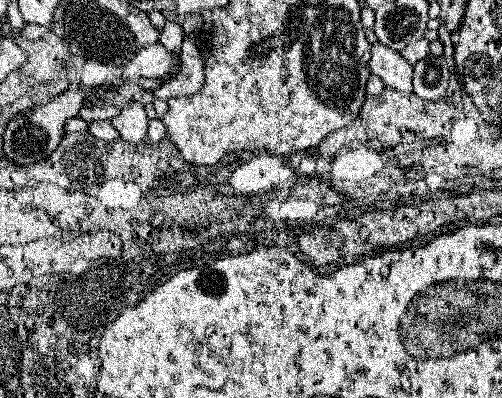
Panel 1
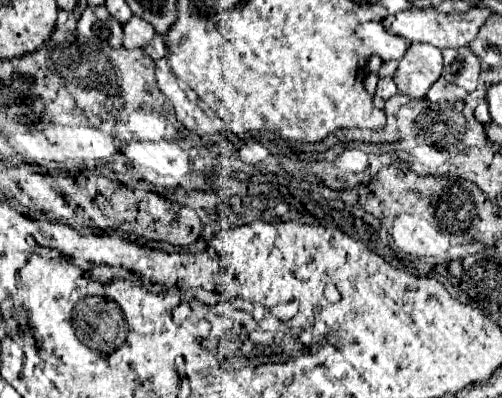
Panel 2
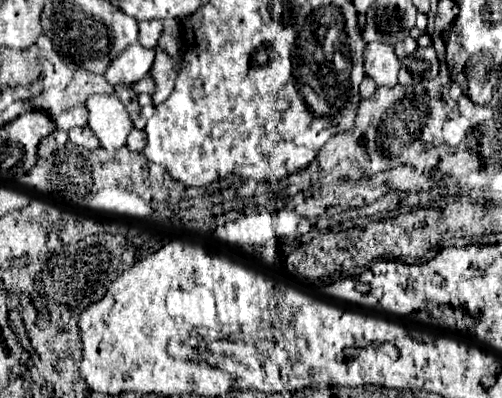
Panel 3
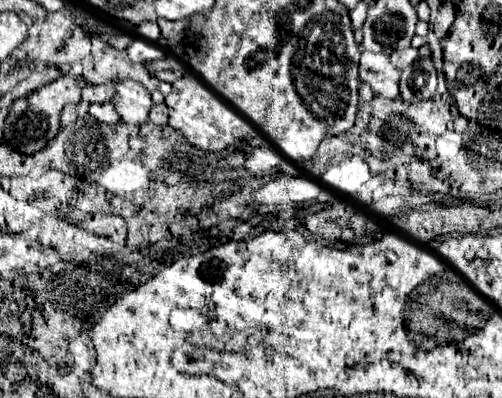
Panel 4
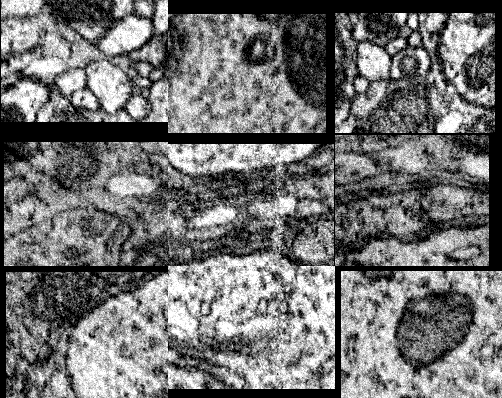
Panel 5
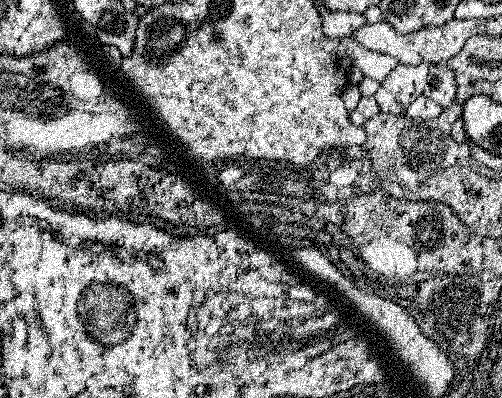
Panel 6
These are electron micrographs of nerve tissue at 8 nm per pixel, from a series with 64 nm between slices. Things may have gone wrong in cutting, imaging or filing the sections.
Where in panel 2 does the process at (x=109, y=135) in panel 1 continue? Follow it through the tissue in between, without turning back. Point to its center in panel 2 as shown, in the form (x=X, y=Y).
(x=444, y=91)

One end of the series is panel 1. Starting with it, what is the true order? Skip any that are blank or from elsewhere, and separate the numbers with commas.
1, 4, 3, 5, 6, 2

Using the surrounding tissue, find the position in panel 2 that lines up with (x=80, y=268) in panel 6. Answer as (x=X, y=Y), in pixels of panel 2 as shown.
(x=65, y=281)

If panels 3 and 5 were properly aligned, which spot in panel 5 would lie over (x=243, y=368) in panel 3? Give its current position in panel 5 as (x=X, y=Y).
(x=238, y=376)

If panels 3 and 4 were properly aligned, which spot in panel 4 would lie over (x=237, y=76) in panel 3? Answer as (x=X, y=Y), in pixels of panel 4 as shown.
(x=233, y=76)

